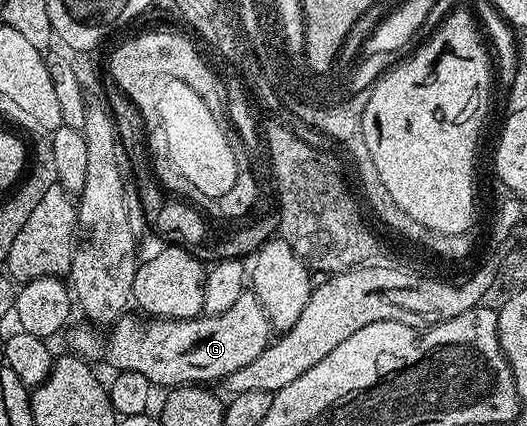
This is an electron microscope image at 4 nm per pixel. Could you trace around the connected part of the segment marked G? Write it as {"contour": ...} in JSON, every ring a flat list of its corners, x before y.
{"contour":[[245,290,237,302,224,312,200,314,191,320,160,320,144,318,142,315,124,314,110,325,107,336,107,360,112,369,120,372,140,372,149,378,153,386,164,384,164,389,178,388,184,384,210,385,210,380,222,381,233,370,241,370,241,366,249,366,257,354,261,354,272,343,273,329,271,319,263,309,263,304,250,290]]}

